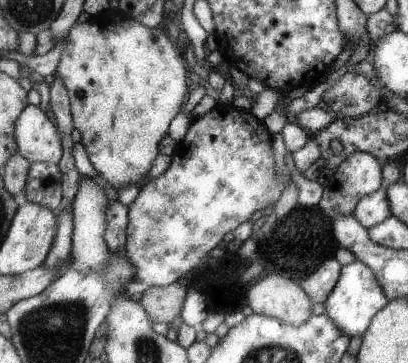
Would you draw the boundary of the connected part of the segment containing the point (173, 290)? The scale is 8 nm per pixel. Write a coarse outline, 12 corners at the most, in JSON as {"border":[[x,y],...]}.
{"border":[[179,281],[140,300],[153,324],[171,324],[185,300]]}

